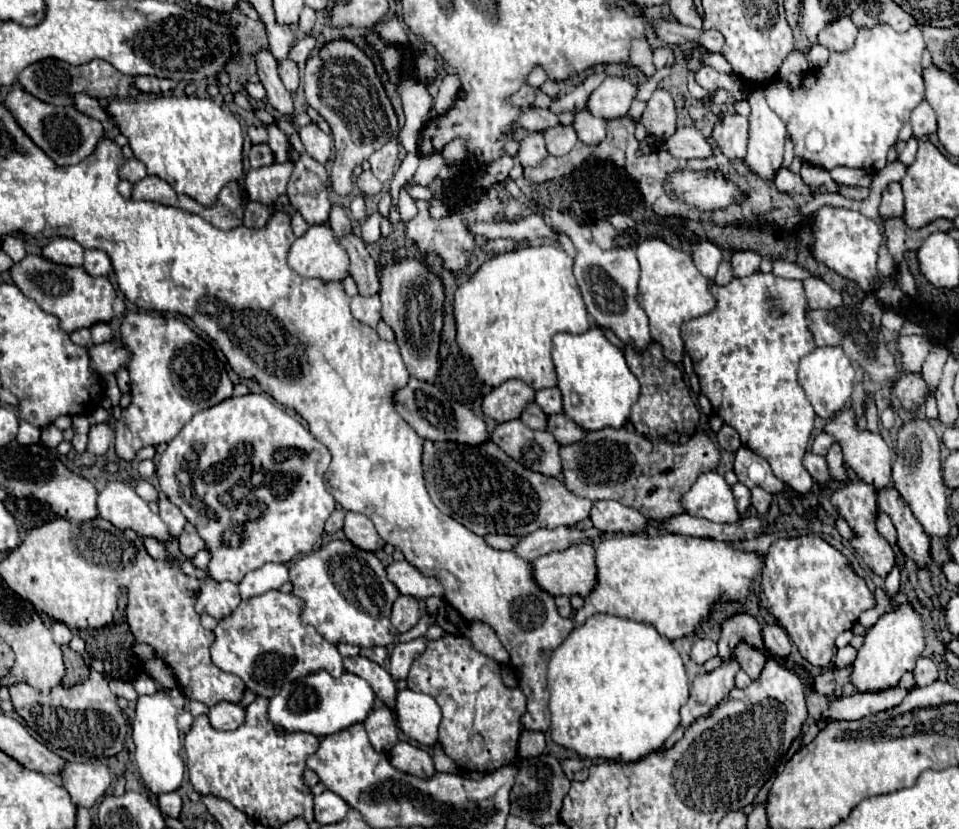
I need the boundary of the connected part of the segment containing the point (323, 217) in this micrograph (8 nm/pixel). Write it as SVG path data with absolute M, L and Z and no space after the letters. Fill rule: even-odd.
M275 119L278 128L287 136L291 145L300 154L299 160L294 163L294 169L287 184L287 196L289 202L295 210L301 212L301 216L305 218L307 224L323 224L329 218L329 210L331 210L331 202L329 202L328 174L324 165L311 158L304 150L303 144L299 138L295 126L291 122L286 122L281 119ZM319 176L319 178L316 178Z

